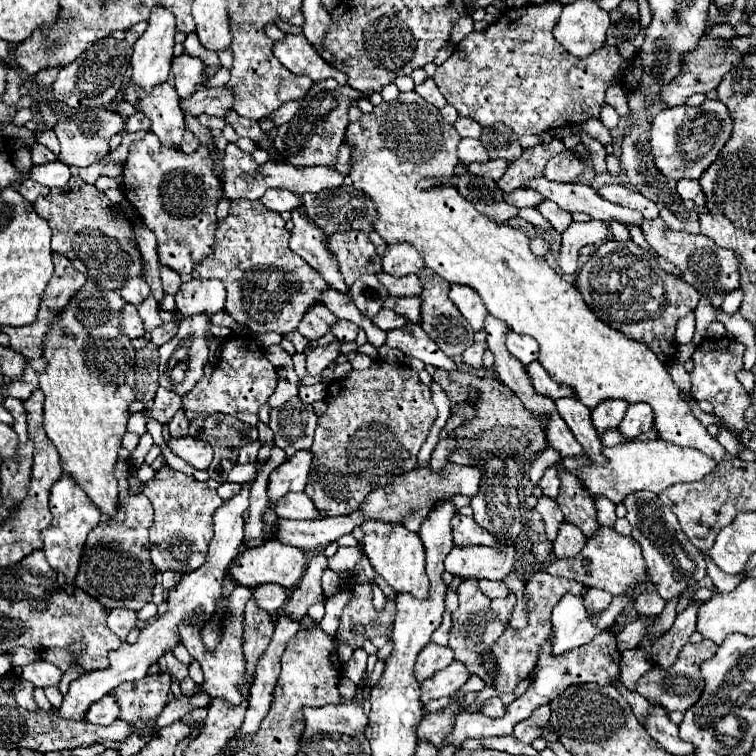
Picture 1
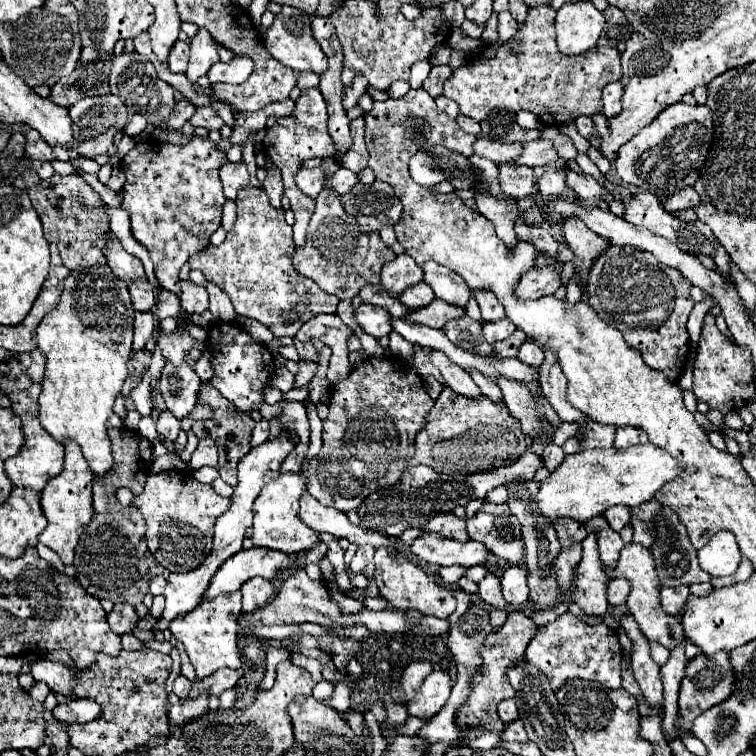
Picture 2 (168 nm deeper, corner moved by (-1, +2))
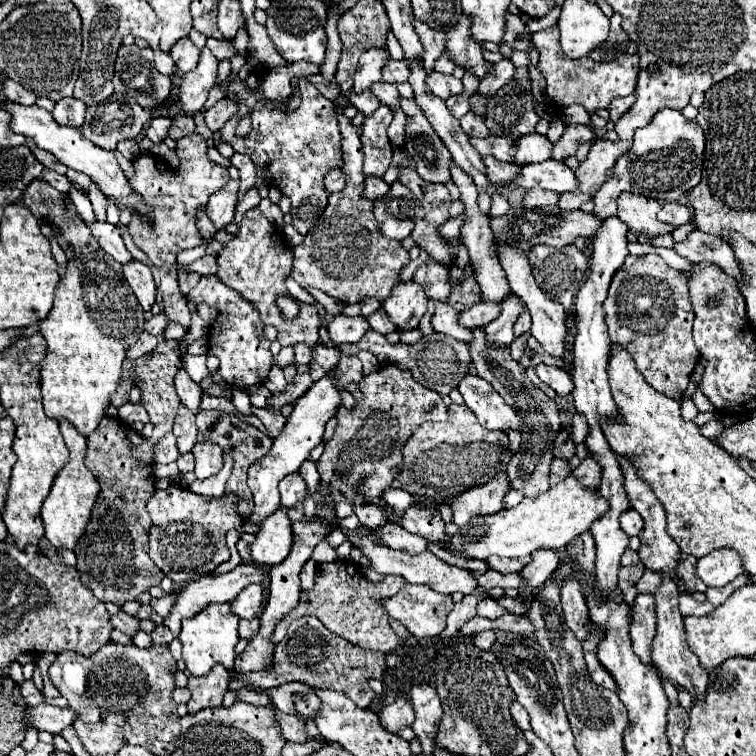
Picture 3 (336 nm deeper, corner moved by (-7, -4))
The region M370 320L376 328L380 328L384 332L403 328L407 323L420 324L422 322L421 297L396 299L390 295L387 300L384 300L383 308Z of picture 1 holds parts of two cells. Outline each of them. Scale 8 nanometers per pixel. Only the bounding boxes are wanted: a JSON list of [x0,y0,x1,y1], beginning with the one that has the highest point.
[[383,295,422,324],[371,307,408,332]]

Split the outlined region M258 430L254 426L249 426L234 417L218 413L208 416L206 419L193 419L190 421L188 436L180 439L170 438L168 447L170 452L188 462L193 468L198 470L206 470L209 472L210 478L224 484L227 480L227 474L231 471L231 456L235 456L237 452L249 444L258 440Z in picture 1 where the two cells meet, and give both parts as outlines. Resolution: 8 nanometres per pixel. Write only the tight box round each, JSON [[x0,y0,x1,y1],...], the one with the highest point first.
[[188,413,258,484],[168,436,214,470]]

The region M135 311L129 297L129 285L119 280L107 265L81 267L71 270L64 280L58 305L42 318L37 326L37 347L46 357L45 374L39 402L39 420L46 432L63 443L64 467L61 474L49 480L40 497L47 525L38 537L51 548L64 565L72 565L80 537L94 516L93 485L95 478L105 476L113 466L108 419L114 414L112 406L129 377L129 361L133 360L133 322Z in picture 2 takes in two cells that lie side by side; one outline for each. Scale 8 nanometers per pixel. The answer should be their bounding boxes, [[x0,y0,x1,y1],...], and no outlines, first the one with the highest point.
[[37,265,135,478],[38,440,95,565]]

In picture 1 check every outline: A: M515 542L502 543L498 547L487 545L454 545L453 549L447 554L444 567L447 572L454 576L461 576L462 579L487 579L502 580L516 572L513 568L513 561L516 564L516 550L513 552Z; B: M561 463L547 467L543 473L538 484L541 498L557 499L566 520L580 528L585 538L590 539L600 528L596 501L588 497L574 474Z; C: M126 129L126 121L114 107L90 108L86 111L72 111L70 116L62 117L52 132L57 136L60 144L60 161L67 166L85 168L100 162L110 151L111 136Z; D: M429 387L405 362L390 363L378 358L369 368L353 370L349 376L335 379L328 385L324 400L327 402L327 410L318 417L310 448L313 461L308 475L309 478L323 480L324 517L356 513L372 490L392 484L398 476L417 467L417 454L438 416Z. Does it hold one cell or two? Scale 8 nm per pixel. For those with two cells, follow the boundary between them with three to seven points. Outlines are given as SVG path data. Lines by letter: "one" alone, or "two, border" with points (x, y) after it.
A: one
B: two, border (557, 464), (560, 470), (560, 485), (557, 498)
C: one
D: one

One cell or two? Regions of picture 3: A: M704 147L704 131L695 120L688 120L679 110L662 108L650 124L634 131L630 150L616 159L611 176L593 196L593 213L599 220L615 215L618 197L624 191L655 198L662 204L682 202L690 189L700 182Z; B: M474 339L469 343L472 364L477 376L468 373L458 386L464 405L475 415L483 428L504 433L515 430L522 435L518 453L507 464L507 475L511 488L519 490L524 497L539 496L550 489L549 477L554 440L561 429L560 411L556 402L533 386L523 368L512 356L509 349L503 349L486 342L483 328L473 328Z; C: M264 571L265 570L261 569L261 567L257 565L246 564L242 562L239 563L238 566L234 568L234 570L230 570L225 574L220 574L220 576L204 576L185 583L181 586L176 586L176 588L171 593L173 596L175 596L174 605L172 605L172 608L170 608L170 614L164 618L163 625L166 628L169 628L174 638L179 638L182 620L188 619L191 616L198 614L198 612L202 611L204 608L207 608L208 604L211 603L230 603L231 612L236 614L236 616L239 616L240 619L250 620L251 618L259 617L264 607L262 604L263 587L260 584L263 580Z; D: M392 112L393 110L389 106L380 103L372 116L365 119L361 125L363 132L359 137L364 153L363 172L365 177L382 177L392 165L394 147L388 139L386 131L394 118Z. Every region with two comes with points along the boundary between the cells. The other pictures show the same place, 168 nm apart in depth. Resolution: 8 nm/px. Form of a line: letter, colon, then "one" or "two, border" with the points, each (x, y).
A: one
B: two, border (477, 376), (479, 375), (485, 379), (516, 411), (517, 416), (522, 422), (521, 432)
C: two, border (259, 583), (255, 582), (246, 585), (234, 599), (228, 602)
D: one

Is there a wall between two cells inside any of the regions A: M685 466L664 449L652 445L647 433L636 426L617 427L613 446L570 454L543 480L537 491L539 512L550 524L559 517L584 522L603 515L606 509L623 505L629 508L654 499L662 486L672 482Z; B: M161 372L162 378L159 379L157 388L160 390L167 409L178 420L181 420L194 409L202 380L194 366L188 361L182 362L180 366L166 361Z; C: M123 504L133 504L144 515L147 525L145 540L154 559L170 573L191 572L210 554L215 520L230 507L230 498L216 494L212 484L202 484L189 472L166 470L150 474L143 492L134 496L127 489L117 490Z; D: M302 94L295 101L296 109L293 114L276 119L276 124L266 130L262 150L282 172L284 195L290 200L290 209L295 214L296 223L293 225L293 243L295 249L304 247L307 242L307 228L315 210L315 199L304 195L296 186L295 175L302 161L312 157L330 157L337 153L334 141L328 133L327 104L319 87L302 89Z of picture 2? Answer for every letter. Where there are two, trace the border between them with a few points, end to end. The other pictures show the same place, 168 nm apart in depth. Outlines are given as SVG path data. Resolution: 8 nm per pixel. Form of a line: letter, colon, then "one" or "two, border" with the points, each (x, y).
A: two, border (648, 442), (630, 445), (625, 448), (616, 448), (613, 444)
B: one
C: one
D: one

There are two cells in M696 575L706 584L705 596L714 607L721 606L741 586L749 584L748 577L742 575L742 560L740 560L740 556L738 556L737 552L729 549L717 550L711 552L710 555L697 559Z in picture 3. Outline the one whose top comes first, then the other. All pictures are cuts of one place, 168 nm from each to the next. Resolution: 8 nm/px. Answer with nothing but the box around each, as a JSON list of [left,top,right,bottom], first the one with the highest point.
[[696,549,742,587],[705,575,749,607]]

